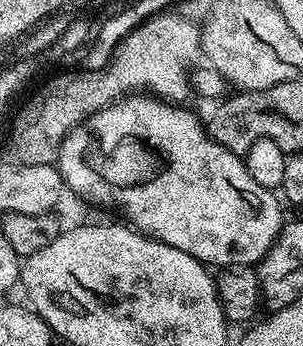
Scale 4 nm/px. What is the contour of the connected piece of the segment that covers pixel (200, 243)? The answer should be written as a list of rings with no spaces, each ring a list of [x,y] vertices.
[[[126,95],[91,114],[67,133],[58,148],[56,168],[63,186],[94,205],[123,213],[138,232],[192,255],[207,267],[257,266],[284,224],[279,198],[275,190],[260,187],[248,175],[245,160],[214,140],[196,114],[182,108],[186,107],[154,95]]]

